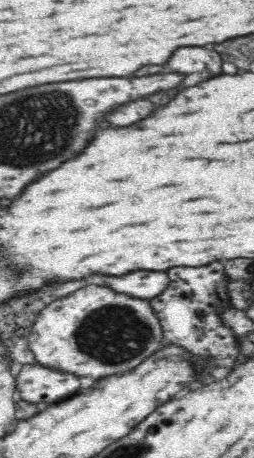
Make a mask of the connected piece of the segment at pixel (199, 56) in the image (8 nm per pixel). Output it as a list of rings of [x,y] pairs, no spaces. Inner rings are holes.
[[[186,47],[176,51],[176,55],[172,55],[168,67],[184,75],[208,71],[212,77],[216,77],[222,73],[222,57],[216,51],[208,51],[204,47],[194,47],[194,49]]]

